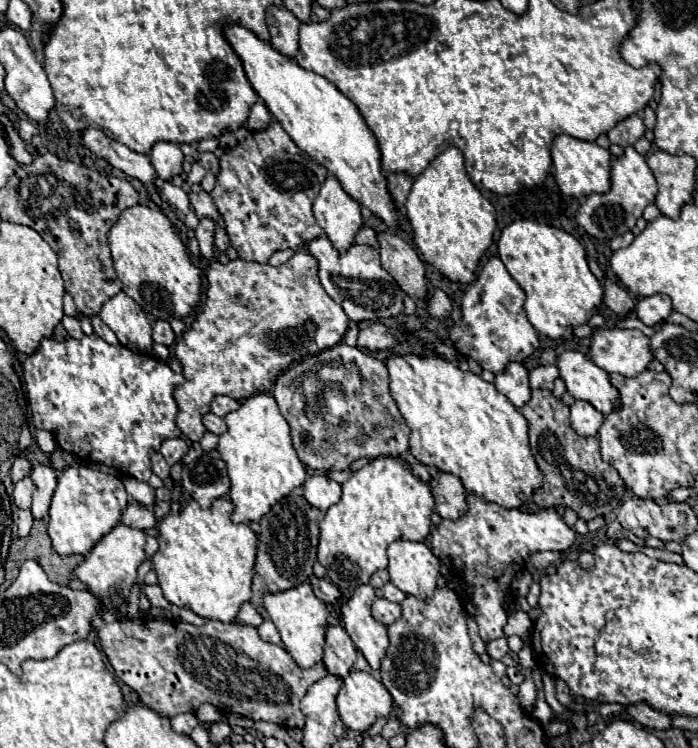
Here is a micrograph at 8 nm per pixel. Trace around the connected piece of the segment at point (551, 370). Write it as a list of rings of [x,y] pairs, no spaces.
[[[538,365],[530,371],[530,387],[532,389],[552,389],[556,377],[558,377],[558,369],[554,365],[548,365],[548,367]]]

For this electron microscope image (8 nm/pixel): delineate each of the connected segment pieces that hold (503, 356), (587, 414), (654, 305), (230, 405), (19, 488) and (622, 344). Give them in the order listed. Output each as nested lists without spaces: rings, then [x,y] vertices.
[[[490,257],[478,279],[464,291],[462,319],[450,333],[456,349],[492,373],[502,373],[510,361],[524,361],[538,349],[538,335],[524,313],[524,299],[522,287],[508,273],[500,257]]]
[[[576,401],[570,407],[570,413],[572,413],[570,415],[570,425],[582,437],[596,435],[602,421],[604,421],[604,415],[600,411],[596,411],[588,401]]]
[[[668,295],[642,297],[636,305],[636,313],[638,313],[640,321],[648,327],[654,327],[654,325],[666,321],[672,311],[674,311],[674,307],[672,307],[672,301]]]
[[[220,395],[220,397],[214,397],[214,401],[212,401],[212,405],[210,405],[210,411],[212,411],[214,415],[218,415],[218,417],[226,417],[226,413],[236,411],[238,407],[240,407],[240,403],[238,403],[236,399]]]
[[[24,477],[22,481],[18,481],[14,485],[14,503],[20,507],[20,509],[30,509],[30,503],[32,503],[32,491],[34,491],[34,485],[32,485],[32,479],[30,477]]]
[[[600,329],[594,331],[590,359],[606,373],[634,377],[648,369],[654,355],[650,337],[638,329]]]

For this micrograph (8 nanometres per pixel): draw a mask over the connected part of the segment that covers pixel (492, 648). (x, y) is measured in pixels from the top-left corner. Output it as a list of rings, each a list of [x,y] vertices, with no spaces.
[[[500,637],[500,639],[494,639],[494,641],[490,641],[488,645],[488,655],[492,657],[492,659],[502,659],[510,649],[508,649],[508,641],[506,641],[506,637]]]

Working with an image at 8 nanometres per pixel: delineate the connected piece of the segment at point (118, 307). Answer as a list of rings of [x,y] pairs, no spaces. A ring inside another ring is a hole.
[[[126,293],[108,299],[100,309],[102,321],[116,333],[118,341],[140,355],[152,353],[152,325],[146,313]]]

